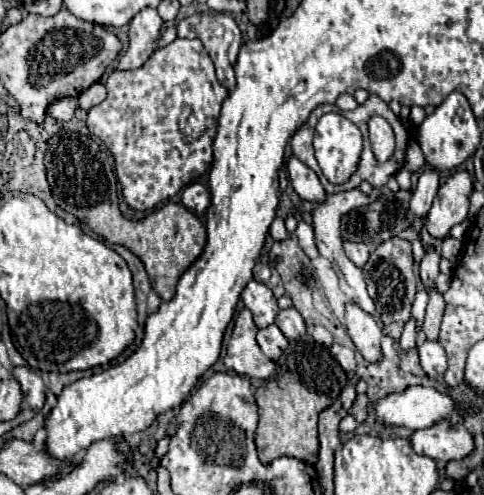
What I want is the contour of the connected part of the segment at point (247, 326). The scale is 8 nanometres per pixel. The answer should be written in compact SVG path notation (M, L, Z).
M243 308L235 318L223 364L229 370L235 370L239 376L267 380L275 372L275 362L261 354L261 348L255 342L255 334L257 326L253 322L253 316L247 308Z

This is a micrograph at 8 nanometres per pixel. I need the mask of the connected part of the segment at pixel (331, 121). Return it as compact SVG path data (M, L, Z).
M323 114L315 126L315 156L323 170L323 174L329 180L335 180L335 184L341 184L349 180L349 176L355 172L355 166L359 162L359 154L363 148L363 138L359 128L349 122L341 114Z

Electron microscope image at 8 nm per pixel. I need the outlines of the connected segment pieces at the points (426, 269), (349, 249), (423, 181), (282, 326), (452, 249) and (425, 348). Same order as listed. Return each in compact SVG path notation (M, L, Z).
M425 246L425 256L419 264L419 276L421 276L423 284L433 284L435 282L435 278L439 274L439 260L441 260L439 252L431 246Z
M343 242L343 248L345 248L347 258L349 258L355 266L359 266L359 268L369 260L371 248L369 248L367 244L359 244L359 242Z
M429 168L419 176L419 182L411 194L411 206L409 206L409 212L415 220L427 216L429 206L437 194L437 188L439 188L439 172Z
M295 308L281 310L281 312L277 314L275 324L279 326L279 330L281 330L289 340L299 340L299 338L305 334L303 316L301 316Z
M449 236L441 244L441 256L447 258L447 260L451 260L451 262L457 262L459 256L461 256L461 248L463 248L461 240L455 240L455 238Z
M423 340L417 346L419 350L419 358L421 358L421 366L425 370L425 374L431 380L437 380L445 374L447 370L447 354L445 348L439 342L431 342L431 340Z

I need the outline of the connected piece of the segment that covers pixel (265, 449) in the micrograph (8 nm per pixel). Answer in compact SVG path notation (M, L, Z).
M305 340L293 342L285 354L285 366L277 378L269 380L267 386L257 388L255 400L261 410L261 420L255 434L259 460L269 464L281 456L293 456L307 464L317 462L319 440L317 440L317 418L323 408L335 402L341 388L347 384L347 376L339 362L329 354L325 346L309 344Z

